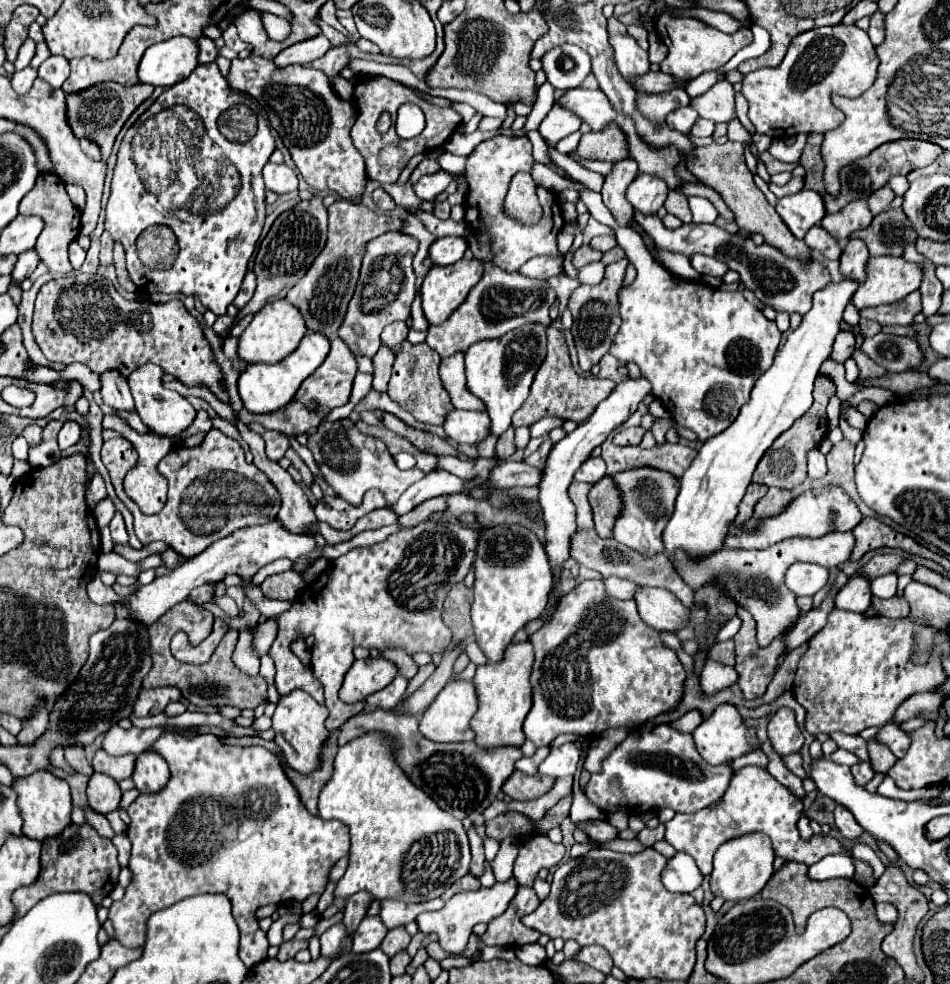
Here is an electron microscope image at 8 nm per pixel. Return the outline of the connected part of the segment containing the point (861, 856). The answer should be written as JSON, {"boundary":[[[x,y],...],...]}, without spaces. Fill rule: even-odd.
{"boundary":[[[855,843],[855,845],[851,847],[851,853],[853,853],[853,859],[865,861],[865,863],[873,869],[873,879],[879,879],[881,873],[885,871],[883,863],[879,861],[877,853],[875,853],[871,847],[867,847],[867,845],[863,845],[863,843]]]}

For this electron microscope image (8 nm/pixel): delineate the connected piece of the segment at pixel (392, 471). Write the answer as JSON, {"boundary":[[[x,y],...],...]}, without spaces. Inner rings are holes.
{"boundary":[[[339,419],[339,421],[325,421],[317,427],[317,431],[313,435],[309,435],[307,439],[307,449],[313,453],[323,479],[335,489],[335,493],[347,501],[351,501],[353,505],[359,505],[365,491],[369,489],[379,489],[385,497],[387,503],[397,501],[399,495],[411,487],[415,481],[419,481],[421,477],[425,477],[425,473],[417,467],[401,471],[393,457],[389,455],[385,443],[377,437],[365,439],[367,435],[361,435],[355,425],[351,423],[351,419]]]}

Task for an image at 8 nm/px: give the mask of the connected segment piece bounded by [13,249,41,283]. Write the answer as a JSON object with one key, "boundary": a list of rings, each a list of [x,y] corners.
{"boundary":[[[29,249],[29,251],[21,253],[21,255],[19,255],[19,261],[17,261],[15,269],[13,269],[13,281],[21,283],[27,275],[31,275],[31,273],[37,269],[39,261],[41,261],[41,259],[37,257],[37,251],[35,251],[35,249]]]}

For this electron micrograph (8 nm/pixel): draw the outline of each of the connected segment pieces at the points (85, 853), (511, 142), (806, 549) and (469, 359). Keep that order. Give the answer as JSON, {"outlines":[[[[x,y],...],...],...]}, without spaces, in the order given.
{"outlines":[[[[69,825],[61,837],[43,841],[39,879],[33,885],[21,887],[13,893],[13,903],[17,905],[17,917],[25,915],[41,899],[61,891],[87,893],[93,899],[93,903],[99,907],[103,897],[107,897],[115,889],[119,869],[121,867],[117,863],[117,849],[109,839],[103,839],[91,825],[81,825],[81,827]]],[[[493,137],[489,141],[479,143],[467,159],[467,181],[469,181],[469,197],[465,203],[465,221],[475,231],[489,231],[493,235],[493,253],[495,265],[507,273],[519,271],[519,267],[537,255],[559,255],[557,251],[557,233],[563,227],[561,207],[555,201],[555,195],[549,189],[537,187],[539,203],[543,207],[543,215],[539,223],[525,225],[507,215],[503,201],[509,189],[509,181],[517,171],[531,171],[533,167],[533,147],[527,137]]],[[[827,533],[817,539],[809,537],[793,537],[779,541],[777,545],[761,551],[739,551],[739,549],[719,549],[717,553],[705,557],[705,561],[685,561],[685,553],[677,553],[675,571],[679,577],[695,591],[705,587],[707,583],[717,583],[727,597],[731,597],[737,607],[747,609],[755,619],[757,629],[757,645],[765,647],[775,637],[779,637],[785,629],[797,621],[801,609],[797,605],[795,593],[785,587],[785,571],[791,563],[809,562],[819,564],[828,569],[838,566],[850,559],[851,549],[855,545],[853,533]]],[[[523,325],[499,339],[479,341],[465,353],[467,389],[485,403],[491,417],[491,435],[501,435],[509,425],[513,413],[523,405],[539,365],[545,359],[547,333],[543,325]]]]}

